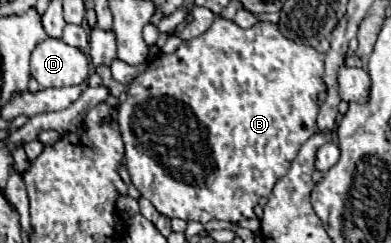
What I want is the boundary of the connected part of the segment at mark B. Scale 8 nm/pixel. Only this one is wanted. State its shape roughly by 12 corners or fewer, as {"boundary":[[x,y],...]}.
{"boundary":[[215,18],[119,104],[167,218],[255,218],[317,132],[323,58]]}

